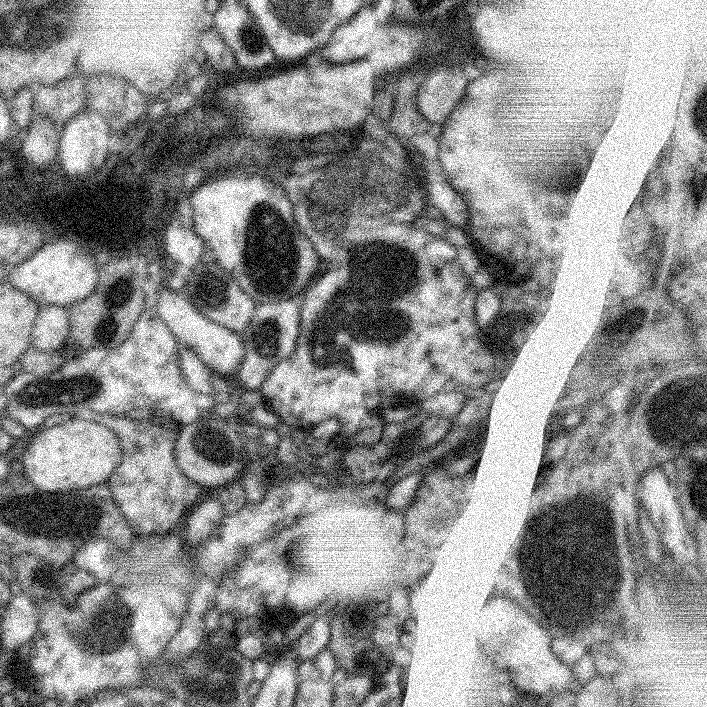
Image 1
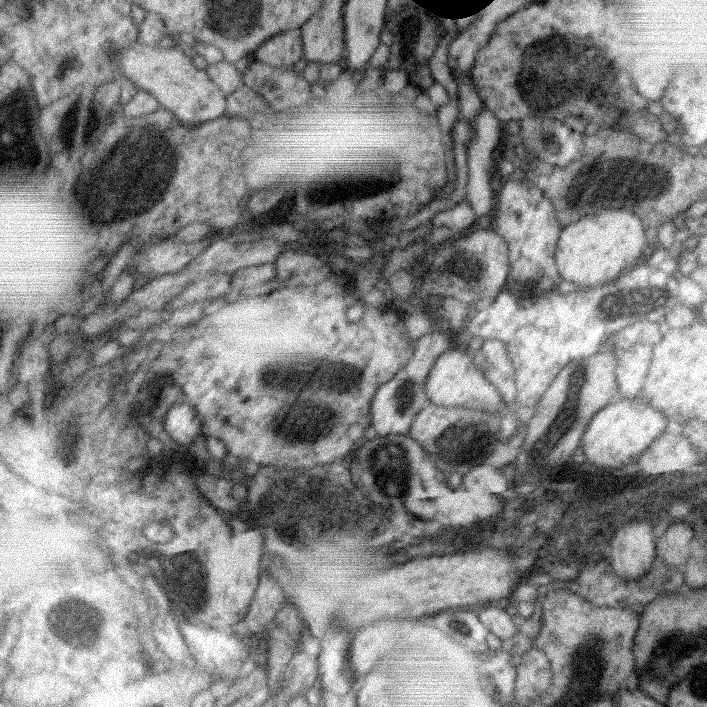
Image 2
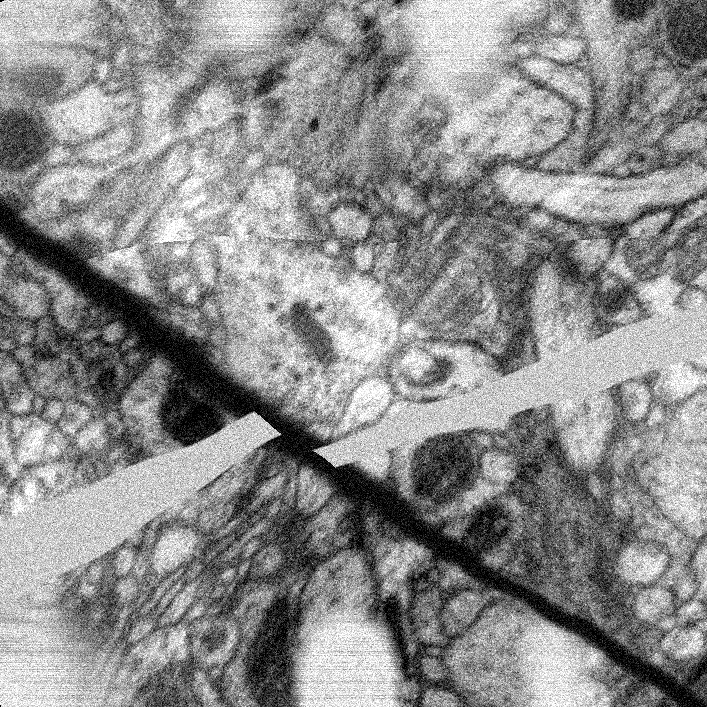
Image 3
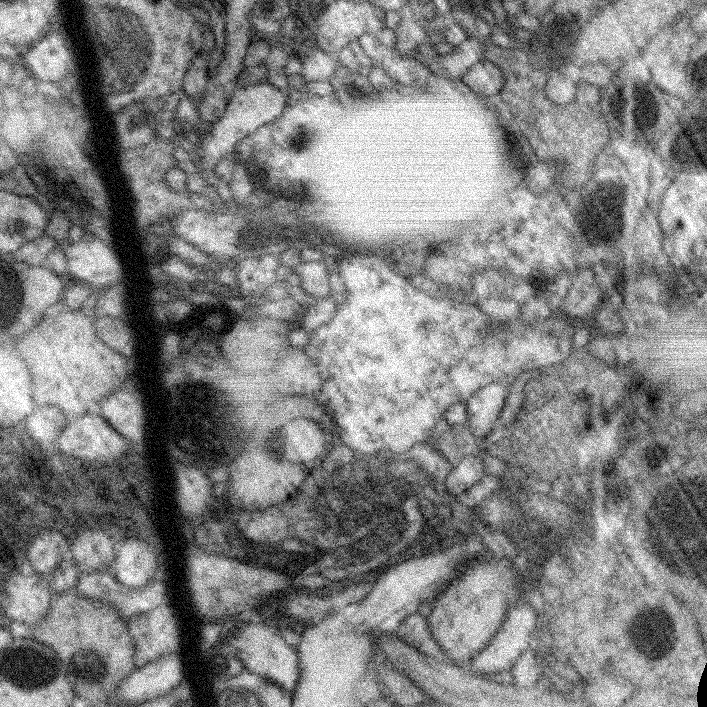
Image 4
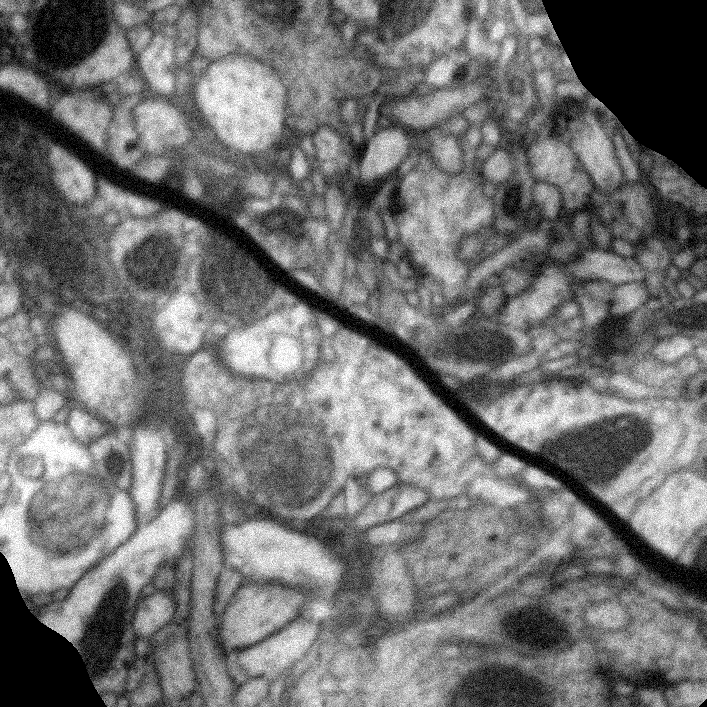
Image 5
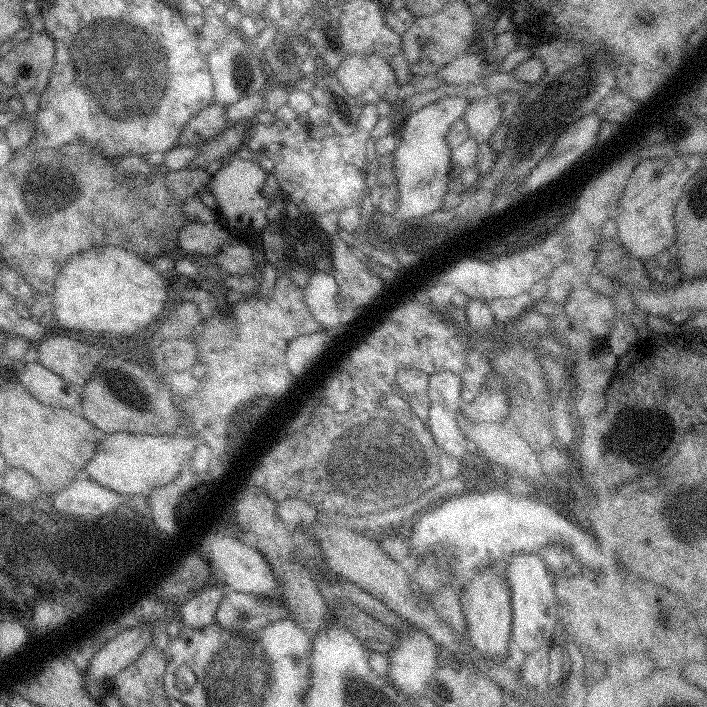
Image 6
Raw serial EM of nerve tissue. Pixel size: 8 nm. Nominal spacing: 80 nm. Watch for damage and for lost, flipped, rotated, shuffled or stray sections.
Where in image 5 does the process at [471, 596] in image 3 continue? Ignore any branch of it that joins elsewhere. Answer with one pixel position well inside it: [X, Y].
[122, 144]

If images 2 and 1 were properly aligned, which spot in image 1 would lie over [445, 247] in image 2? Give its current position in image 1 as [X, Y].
[245, 479]

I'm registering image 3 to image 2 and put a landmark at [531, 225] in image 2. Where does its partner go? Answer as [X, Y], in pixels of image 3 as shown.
[295, 550]

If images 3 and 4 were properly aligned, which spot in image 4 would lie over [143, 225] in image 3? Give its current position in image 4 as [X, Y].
[569, 222]

